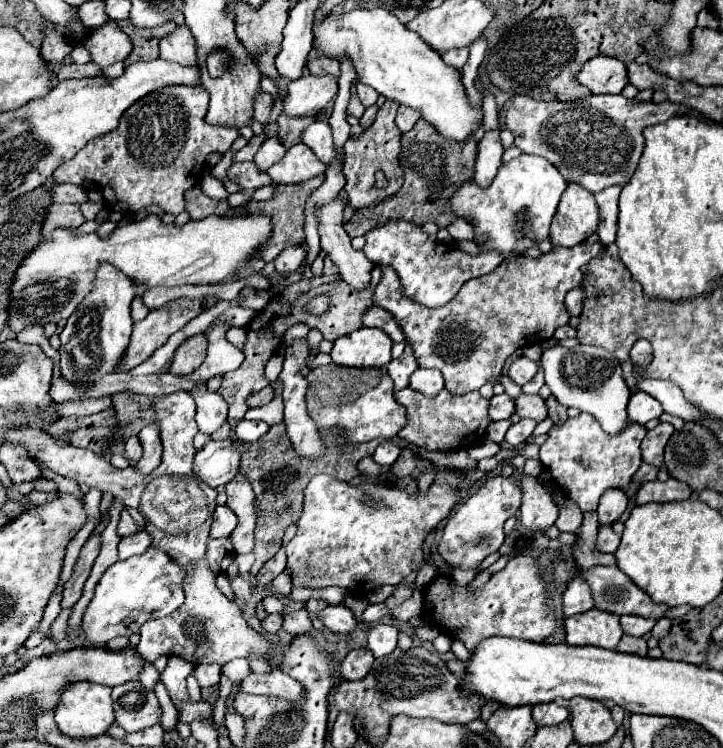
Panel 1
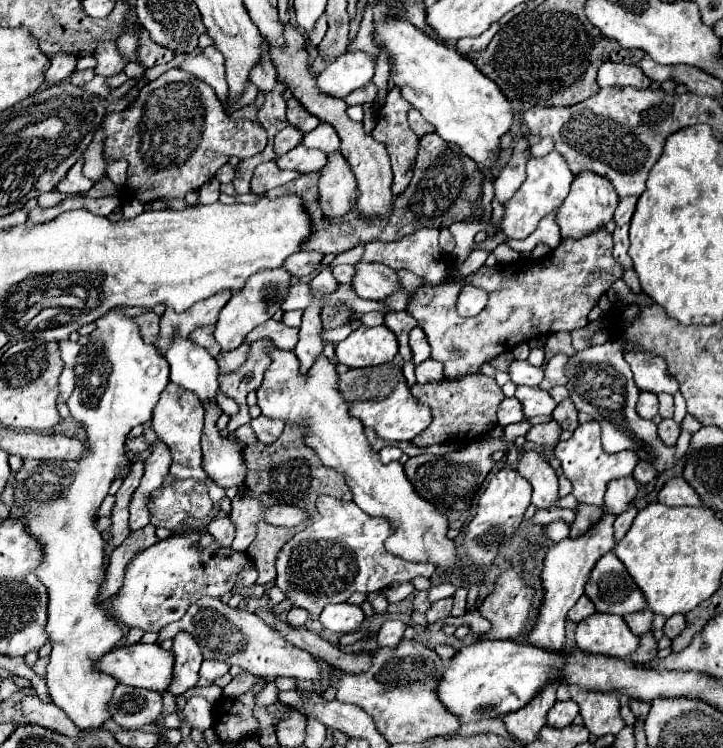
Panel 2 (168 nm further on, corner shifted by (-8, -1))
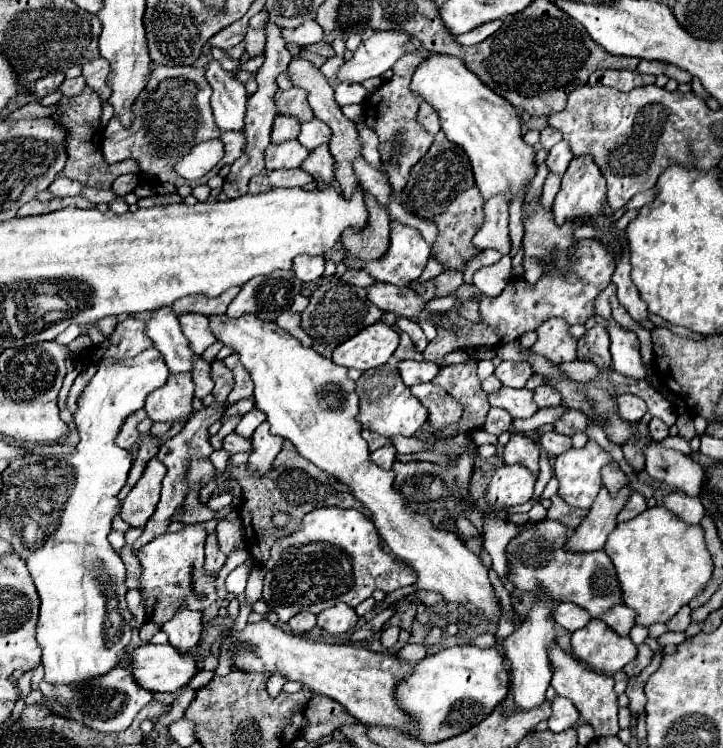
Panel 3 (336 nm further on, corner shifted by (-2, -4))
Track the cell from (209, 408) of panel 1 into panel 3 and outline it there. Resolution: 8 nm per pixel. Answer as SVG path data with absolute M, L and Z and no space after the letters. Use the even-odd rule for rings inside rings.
M163 306L159 310L153 310L151 318L145 322L145 332L153 340L155 348L163 354L167 366L171 368L171 374L191 372L191 348L187 338L181 332L179 320L173 314L171 306Z

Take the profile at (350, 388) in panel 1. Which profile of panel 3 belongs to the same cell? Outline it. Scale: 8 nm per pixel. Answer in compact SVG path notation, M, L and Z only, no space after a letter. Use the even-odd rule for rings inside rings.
M391 358L385 366L363 372L363 376L357 380L357 394L361 398L359 422L363 424L363 428L369 428L371 432L377 432L385 438L391 438L395 434L413 436L427 422L427 414L429 414L427 408L423 408L423 404L403 384L395 366L397 366L397 360Z

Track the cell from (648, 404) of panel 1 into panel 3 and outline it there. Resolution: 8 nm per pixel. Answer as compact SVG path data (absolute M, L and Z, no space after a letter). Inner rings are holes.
M633 394L617 396L615 404L617 404L617 410L619 410L619 416L627 422L637 422L647 412L647 404L639 396L633 396Z

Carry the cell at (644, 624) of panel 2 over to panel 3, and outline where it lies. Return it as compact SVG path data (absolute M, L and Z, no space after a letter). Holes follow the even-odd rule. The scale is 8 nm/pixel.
M617 604L617 606L613 606L611 610L607 610L607 614L601 616L601 620L603 620L609 628L613 628L619 636L627 636L627 634L629 634L629 630L631 630L633 624L635 624L633 618L635 618L633 610L627 608L625 604Z

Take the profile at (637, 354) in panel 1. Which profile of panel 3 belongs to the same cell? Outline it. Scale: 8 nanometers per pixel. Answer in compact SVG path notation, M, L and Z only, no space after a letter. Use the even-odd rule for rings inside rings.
M594 315L596 322L603 324L611 336L611 354L613 354L613 370L631 376L631 378L645 378L645 364L641 362L639 354L639 340L635 332L625 330L615 320L605 320Z

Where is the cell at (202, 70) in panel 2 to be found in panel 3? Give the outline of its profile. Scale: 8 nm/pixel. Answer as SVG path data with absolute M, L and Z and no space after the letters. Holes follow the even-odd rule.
M213 60L207 68L207 80L213 88L211 108L213 118L219 130L243 130L245 106L247 106L247 92L243 82L233 78L231 72L223 70L217 60Z

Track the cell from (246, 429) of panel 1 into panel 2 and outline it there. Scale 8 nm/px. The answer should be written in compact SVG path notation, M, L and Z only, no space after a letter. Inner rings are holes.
M265 415L251 419L251 427L253 427L253 431L261 443L273 443L283 433L283 425L285 423L281 423L279 419L269 419Z

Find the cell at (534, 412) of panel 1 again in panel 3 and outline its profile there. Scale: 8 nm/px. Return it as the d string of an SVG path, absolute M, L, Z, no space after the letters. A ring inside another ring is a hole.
M499 388L489 394L489 404L507 410L513 418L531 418L539 410L527 388Z

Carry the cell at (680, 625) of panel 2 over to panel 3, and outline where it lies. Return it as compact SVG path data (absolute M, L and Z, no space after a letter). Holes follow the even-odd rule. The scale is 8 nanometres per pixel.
M683 606L669 622L667 622L667 628L673 630L673 632L685 632L687 626L689 626L689 614L691 614L691 608L689 606Z

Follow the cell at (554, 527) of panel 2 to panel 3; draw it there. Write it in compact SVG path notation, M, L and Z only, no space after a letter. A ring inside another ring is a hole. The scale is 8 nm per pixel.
M493 512L483 516L483 546L493 558L493 570L499 578L507 576L505 570L505 546L511 538L517 536L521 526L505 522L503 518L495 516Z

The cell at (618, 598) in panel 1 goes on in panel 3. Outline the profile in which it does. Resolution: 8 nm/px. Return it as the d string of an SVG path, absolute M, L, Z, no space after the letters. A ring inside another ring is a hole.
M541 520L531 528L523 528L509 544L507 544L507 572L509 580L527 594L549 594L559 602L573 602L585 608L591 618L599 618L611 606L621 604L619 582L615 568L609 556L603 550L595 552L571 552L565 548L567 538L571 538L573 530L567 530L561 522Z

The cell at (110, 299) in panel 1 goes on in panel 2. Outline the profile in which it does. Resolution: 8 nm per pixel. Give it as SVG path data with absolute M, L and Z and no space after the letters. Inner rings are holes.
M123 307L107 311L101 319L95 321L95 331L89 333L89 341L81 347L77 355L75 389L67 401L71 415L77 421L81 421L87 429L87 437L91 445L89 453L81 461L27 459L23 467L15 473L15 499L21 503L21 509L27 513L25 525L29 527L29 533L43 543L45 549L45 559L35 573L49 593L49 621L45 625L45 631L49 633L53 651L47 665L47 687L51 693L51 701L57 703L57 707L61 707L61 711L65 711L65 715L85 731L99 729L103 727L105 721L111 719L109 699L113 695L113 689L117 687L117 681L111 675L95 669L95 663L107 651L117 647L117 643L125 637L123 629L119 627L117 621L113 621L107 615L105 607L95 603L95 597L99 593L99 583L105 577L105 567L103 567L105 539L93 527L93 519L97 517L97 509L105 499L109 485L113 483L119 467L131 463L123 451L123 443L129 431L151 419L151 411L157 405L157 399L167 383L169 383L169 363L155 347L143 343L139 335L139 327L137 323L133 323L133 317L125 315Z

